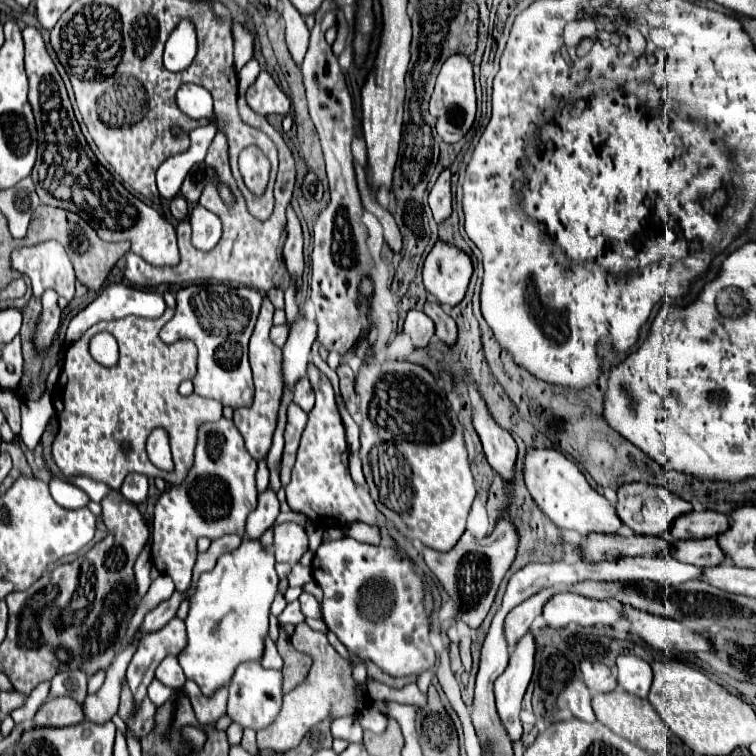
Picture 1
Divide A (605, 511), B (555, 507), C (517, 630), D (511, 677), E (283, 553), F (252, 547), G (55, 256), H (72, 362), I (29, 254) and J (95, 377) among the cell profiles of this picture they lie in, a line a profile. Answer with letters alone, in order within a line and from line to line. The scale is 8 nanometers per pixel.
A B
C
D
E
F
G I
H J

